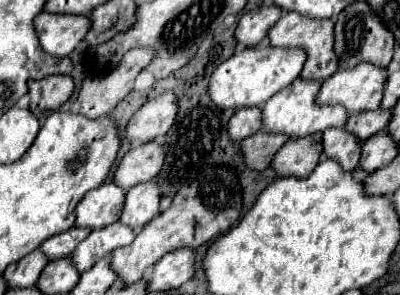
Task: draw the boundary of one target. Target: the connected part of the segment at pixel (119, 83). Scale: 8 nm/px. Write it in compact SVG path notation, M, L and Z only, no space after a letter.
M131 49L121 63L99 77L87 77L79 91L79 113L89 119L109 115L115 105L133 89L133 81L139 71L153 59L151 49Z

